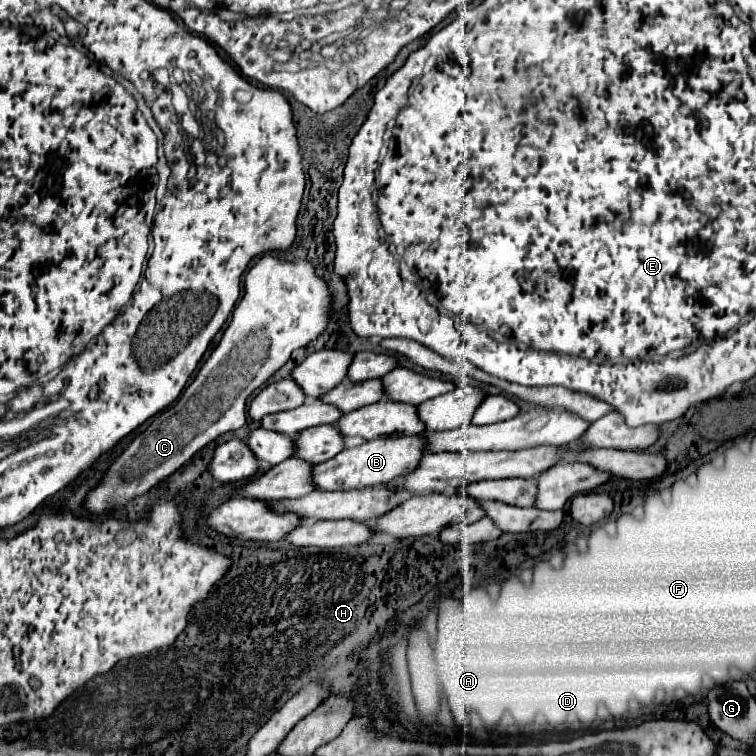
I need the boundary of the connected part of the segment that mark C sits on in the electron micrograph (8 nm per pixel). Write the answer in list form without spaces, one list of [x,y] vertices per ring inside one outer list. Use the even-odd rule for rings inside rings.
[[[265,254],[249,268],[243,290],[243,298],[219,346],[201,366],[193,384],[185,388],[173,406],[153,418],[145,432],[111,464],[101,484],[87,496],[87,510],[103,514],[109,508],[123,506],[169,478],[217,436],[245,426],[247,398],[291,358],[293,350],[319,338],[329,324],[333,294],[327,282],[315,274],[315,264],[309,260],[289,262]]]

